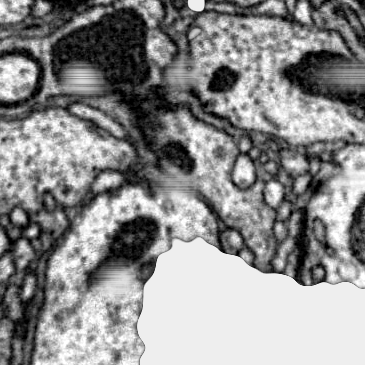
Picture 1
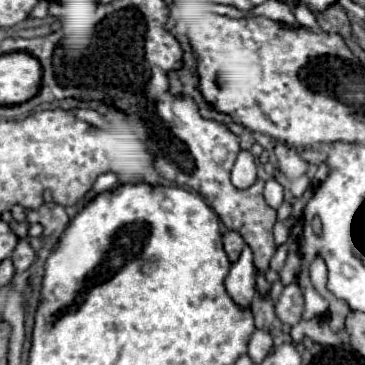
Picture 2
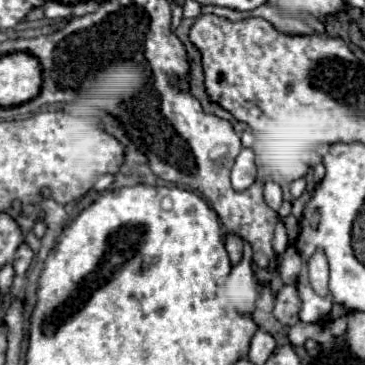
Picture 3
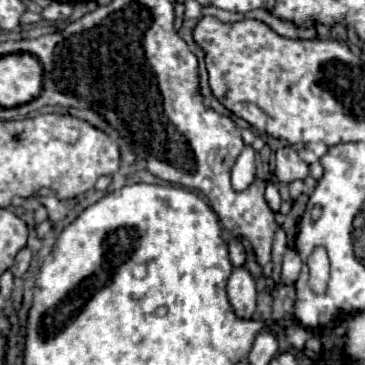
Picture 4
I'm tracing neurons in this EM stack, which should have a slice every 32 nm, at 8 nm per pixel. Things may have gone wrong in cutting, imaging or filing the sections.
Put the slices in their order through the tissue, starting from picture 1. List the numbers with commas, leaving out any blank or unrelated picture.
1, 2, 3, 4

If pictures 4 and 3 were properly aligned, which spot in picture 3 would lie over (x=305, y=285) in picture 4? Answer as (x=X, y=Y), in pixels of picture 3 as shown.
(x=305, y=285)

